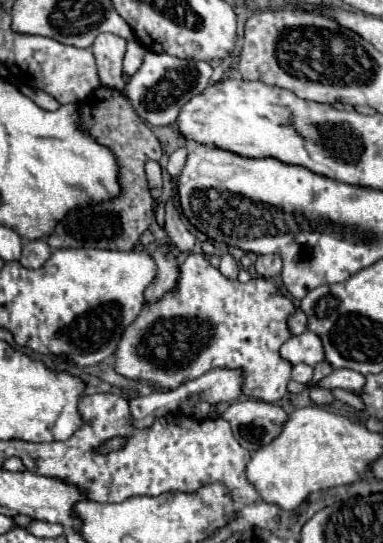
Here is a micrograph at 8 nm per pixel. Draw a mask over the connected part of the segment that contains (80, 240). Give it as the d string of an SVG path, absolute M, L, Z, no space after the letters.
M97 87L91 97L79 103L79 129L91 133L91 137L113 151L119 165L119 185L121 193L103 203L89 203L87 207L73 209L67 213L47 237L51 249L63 247L95 247L95 249L117 249L117 251L133 251L139 243L141 235L153 223L153 197L147 187L145 163L149 159L161 159L161 147L153 131L145 125L145 121L137 115L133 103L117 89Z

